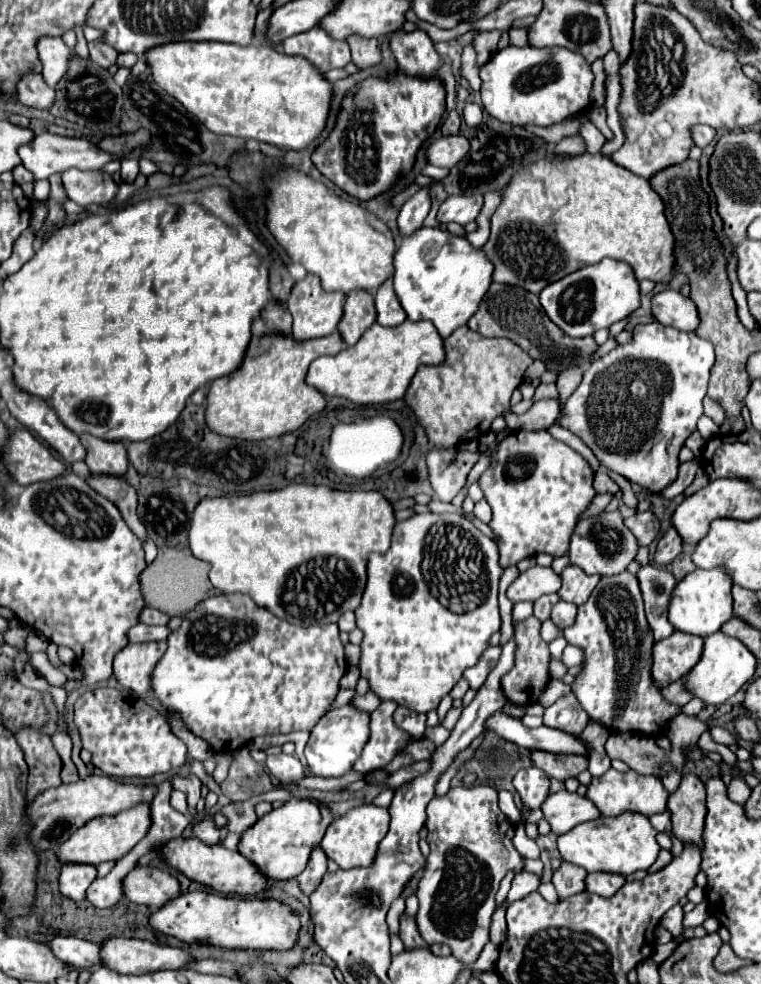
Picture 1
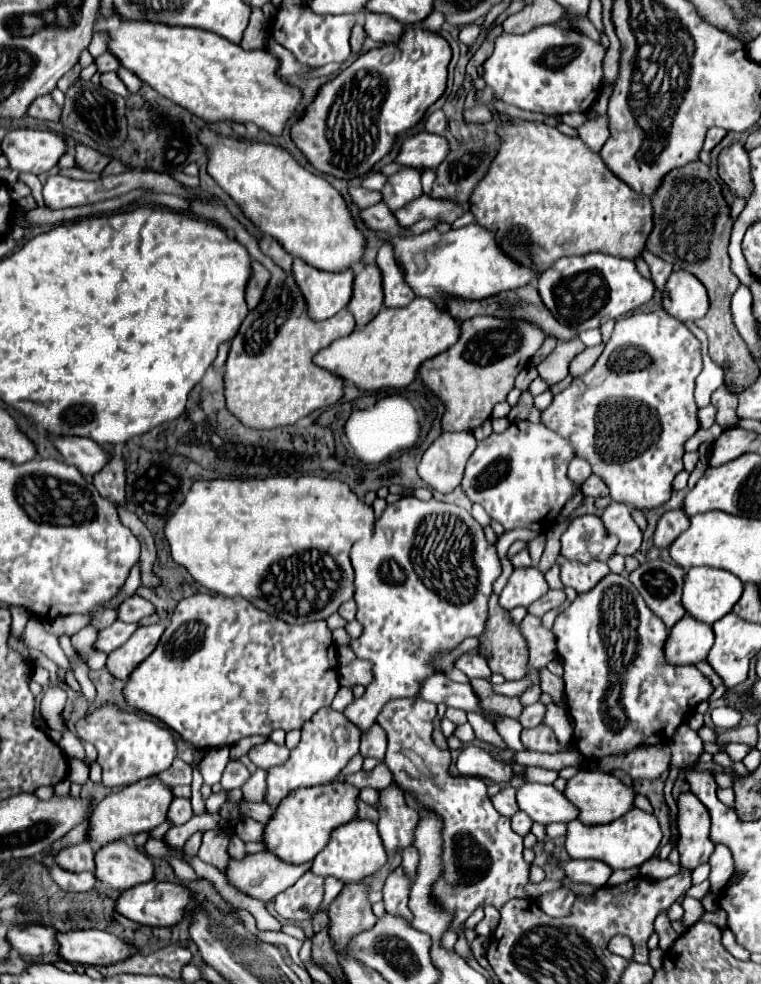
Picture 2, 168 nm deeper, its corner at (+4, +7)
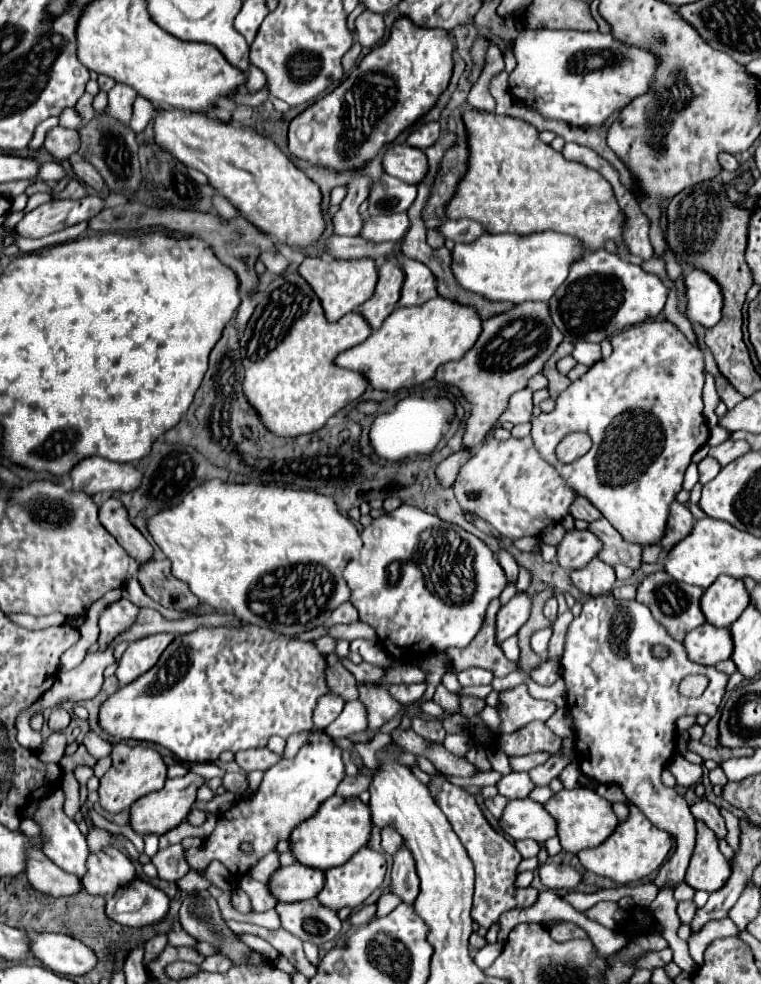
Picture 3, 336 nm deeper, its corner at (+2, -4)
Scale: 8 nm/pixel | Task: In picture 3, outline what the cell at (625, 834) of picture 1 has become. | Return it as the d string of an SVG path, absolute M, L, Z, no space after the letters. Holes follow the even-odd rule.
M630 805L630 817L616 827L616 831L598 847L578 851L578 859L586 871L592 871L596 875L608 877L620 885L628 885L634 881L640 881L642 877L654 873L666 859L668 851L672 849L672 839L666 831L660 831L654 827L638 807Z

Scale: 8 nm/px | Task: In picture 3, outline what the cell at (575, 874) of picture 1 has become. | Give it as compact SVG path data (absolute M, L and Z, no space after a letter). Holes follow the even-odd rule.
M558 921L550 927L550 937L554 941L566 941L566 939L584 939L586 937L586 931L580 929L576 923L570 923L570 921Z

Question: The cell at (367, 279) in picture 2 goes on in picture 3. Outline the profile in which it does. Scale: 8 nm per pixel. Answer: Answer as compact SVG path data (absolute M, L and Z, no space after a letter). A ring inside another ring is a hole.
M390 257L378 269L378 283L374 295L358 309L358 313L366 319L372 331L380 329L382 321L396 309L396 303L400 299L400 287L402 271L398 271L398 263L394 263L394 257Z

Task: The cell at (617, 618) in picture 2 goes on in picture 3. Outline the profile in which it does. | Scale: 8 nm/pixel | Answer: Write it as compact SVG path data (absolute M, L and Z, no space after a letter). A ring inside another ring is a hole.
M612 593L598 595L586 599L582 605L582 613L570 623L566 631L564 641L564 653L560 659L562 665L562 679L566 681L566 707L574 721L574 733L576 733L576 753L580 761L580 769L586 777L594 779L596 783L616 783L622 787L626 797L660 829L668 831L674 841L676 849L672 857L666 861L664 867L656 873L654 885L658 889L672 885L676 887L680 881L684 881L684 873L688 867L688 861L694 851L694 817L690 813L688 803L684 797L676 793L676 789L668 789L660 781L660 773L670 761L670 757L676 751L676 721L684 715L700 715L706 713L710 717L716 715L720 701L724 697L724 687L728 677L714 667L702 667L698 663L692 663L686 657L684 645L678 643L668 635L668 631L658 625L658 621L650 615L650 609L638 601L618 599ZM664 645L670 655L668 657L656 657L654 647ZM686 675L706 675L708 687L698 699L688 699L678 693L678 685Z

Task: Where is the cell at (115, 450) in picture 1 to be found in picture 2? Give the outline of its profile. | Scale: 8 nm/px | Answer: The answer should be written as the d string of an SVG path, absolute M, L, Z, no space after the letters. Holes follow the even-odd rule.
M104 446L112 458L110 462L94 476L94 486L100 492L100 496L104 496L106 500L110 500L116 506L126 504L126 494L124 494L124 486L126 486L126 476L124 476L124 460L122 456L114 454L112 446Z

